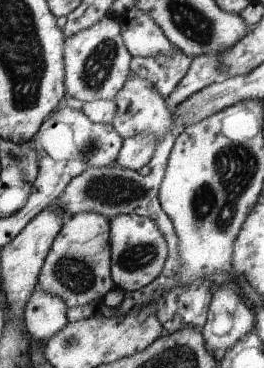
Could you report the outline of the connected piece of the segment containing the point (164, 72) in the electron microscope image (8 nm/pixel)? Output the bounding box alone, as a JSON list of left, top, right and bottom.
[131,51,193,99]

